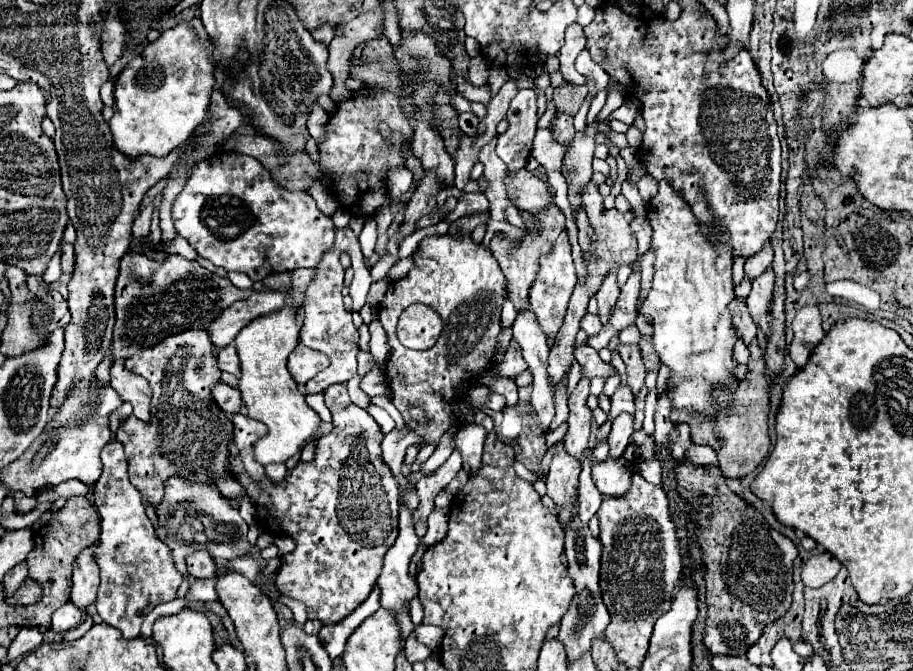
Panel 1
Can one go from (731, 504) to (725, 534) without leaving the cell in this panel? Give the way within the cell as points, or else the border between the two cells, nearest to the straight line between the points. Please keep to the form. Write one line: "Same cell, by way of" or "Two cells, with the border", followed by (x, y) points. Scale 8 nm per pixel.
Same cell, by way of (727, 532)

